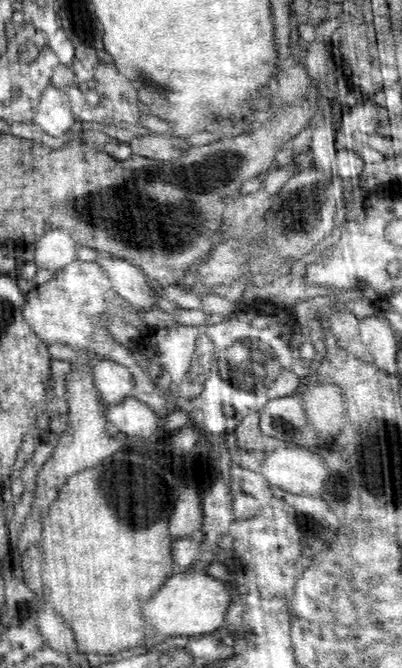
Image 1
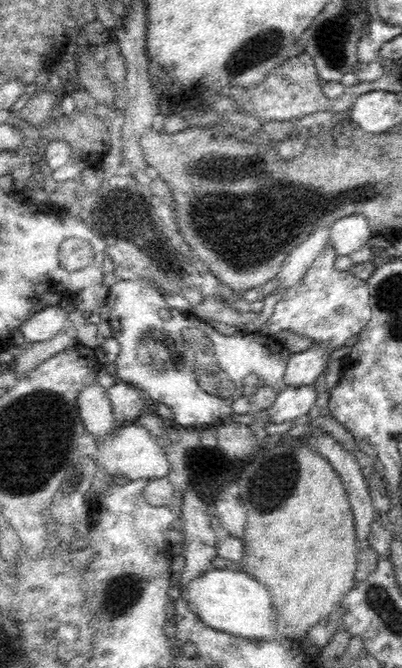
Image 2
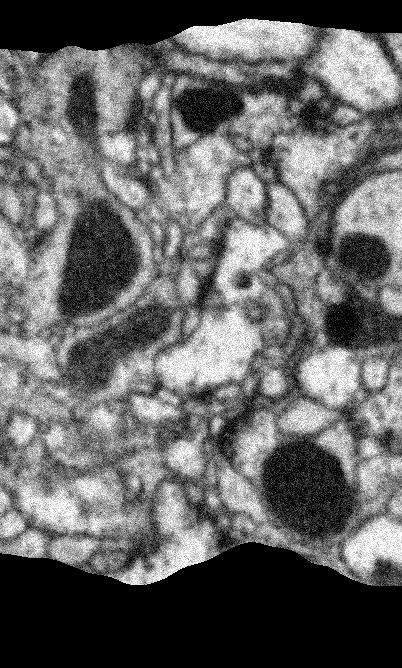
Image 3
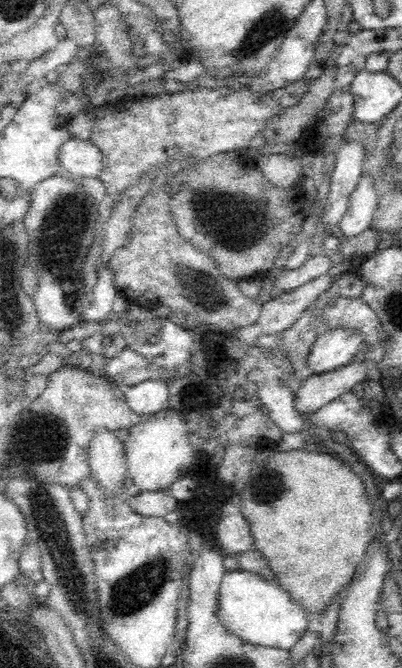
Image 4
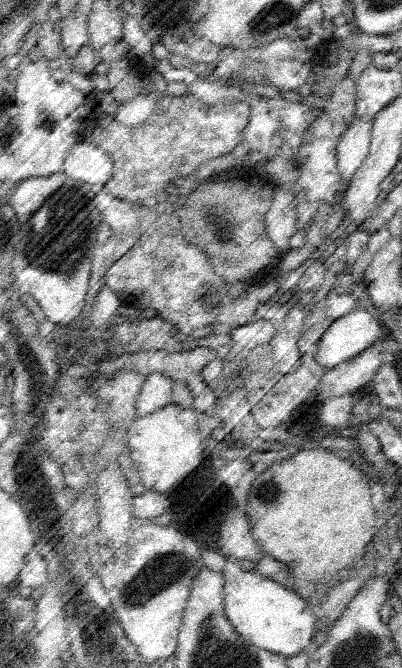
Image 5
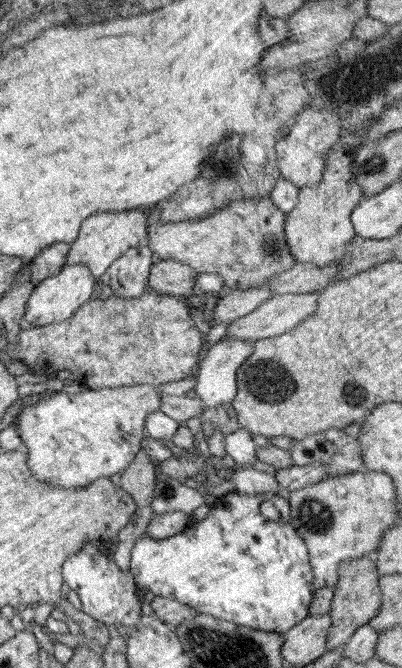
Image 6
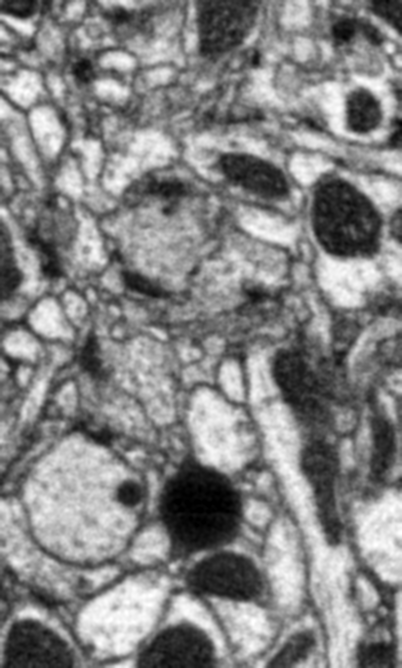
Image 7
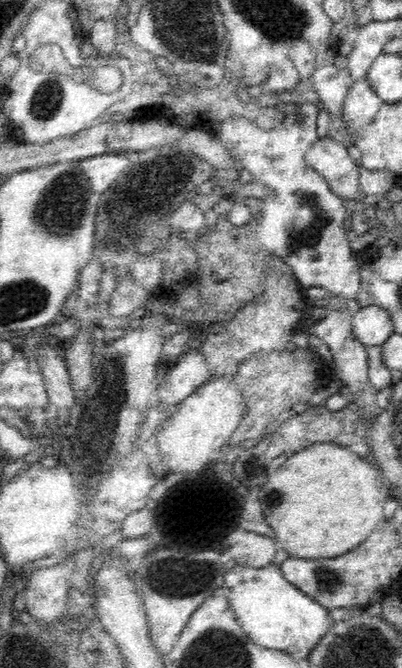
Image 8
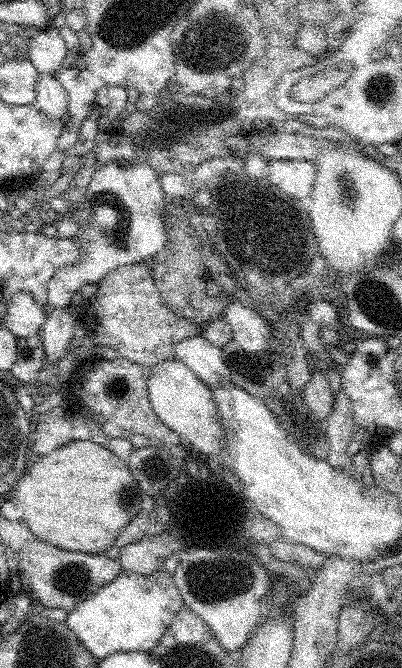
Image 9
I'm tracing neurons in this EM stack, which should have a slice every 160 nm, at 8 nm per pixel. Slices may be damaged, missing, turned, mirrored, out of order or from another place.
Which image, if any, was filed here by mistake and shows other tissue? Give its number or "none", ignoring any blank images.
6

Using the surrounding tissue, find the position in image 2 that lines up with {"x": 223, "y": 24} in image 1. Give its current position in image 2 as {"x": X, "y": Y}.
{"x": 188, "y": 10}

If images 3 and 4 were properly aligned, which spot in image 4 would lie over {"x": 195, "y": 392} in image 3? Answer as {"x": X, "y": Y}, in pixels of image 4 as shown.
{"x": 120, "y": 324}

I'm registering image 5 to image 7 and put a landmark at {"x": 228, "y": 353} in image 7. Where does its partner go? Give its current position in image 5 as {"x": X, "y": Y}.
{"x": 170, "y": 357}

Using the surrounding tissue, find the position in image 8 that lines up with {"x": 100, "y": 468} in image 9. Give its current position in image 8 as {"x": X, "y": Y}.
{"x": 301, "y": 471}

